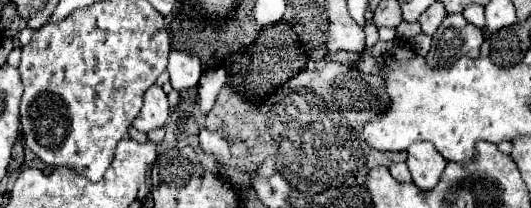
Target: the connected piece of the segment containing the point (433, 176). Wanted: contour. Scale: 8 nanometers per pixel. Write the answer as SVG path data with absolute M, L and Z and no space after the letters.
M414 142L406 148L406 154L406 164L412 174L412 182L422 190L434 188L440 180L442 170L446 168L446 160L434 150L434 144Z

